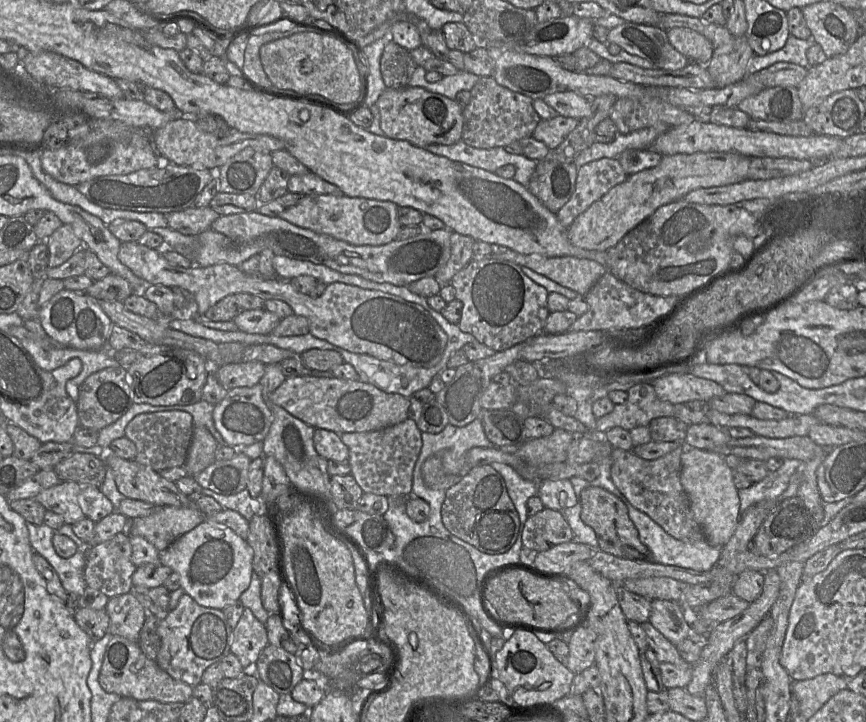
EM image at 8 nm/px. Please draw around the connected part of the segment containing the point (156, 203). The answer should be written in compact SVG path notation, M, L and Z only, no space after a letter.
M160 162L157 167L125 175L107 175L76 186L90 202L107 209L168 214L191 208L204 187L215 178L215 172L189 166Z

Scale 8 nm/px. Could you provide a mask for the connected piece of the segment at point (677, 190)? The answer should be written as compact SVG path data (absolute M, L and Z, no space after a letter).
M694 153L694 154L675 154L671 156L663 156L656 167L646 169L636 174L628 176L628 178L623 183L610 189L602 198L600 198L598 201L595 201L587 210L585 210L578 217L576 217L575 220L567 229L568 239L573 245L582 249L607 251L609 248L615 246L630 230L635 228L638 224L640 224L647 217L653 214L659 207L678 201L682 199L687 193L696 189L726 186L729 184L734 184L746 180L747 171L750 166L751 158L757 158L757 157L745 157L736 153Z

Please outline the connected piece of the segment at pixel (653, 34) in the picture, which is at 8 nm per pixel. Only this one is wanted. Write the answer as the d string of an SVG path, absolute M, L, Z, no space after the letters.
M626 22L611 29L607 40L647 62L647 69L676 71L689 63L669 43L666 31L657 26Z

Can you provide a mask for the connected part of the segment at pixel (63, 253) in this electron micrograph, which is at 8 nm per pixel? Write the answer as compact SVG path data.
M62 224L46 240L49 249L48 268L55 268L66 262L83 245L69 224Z

